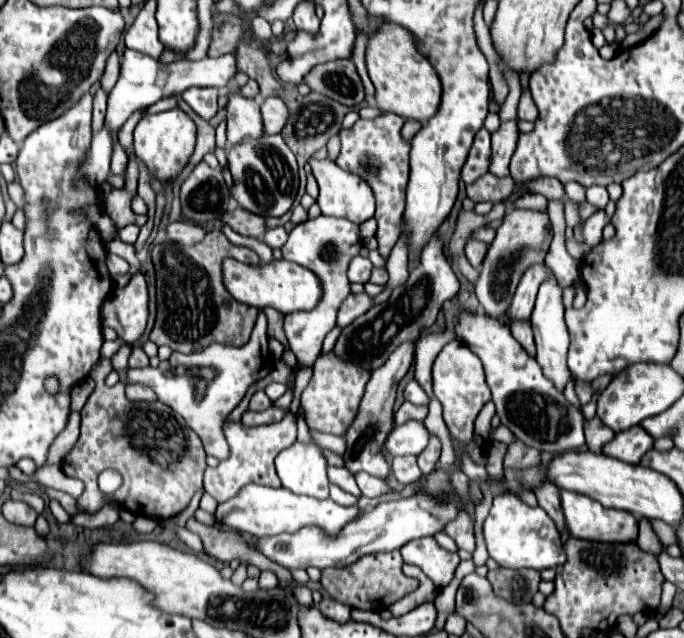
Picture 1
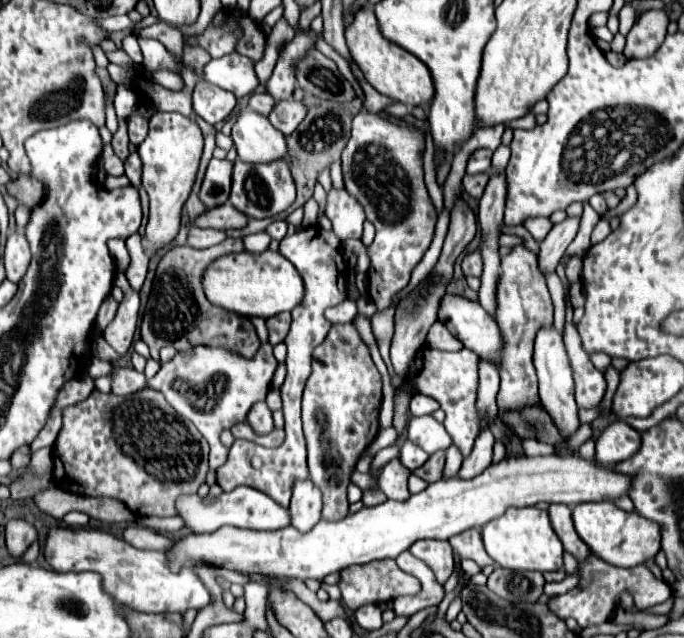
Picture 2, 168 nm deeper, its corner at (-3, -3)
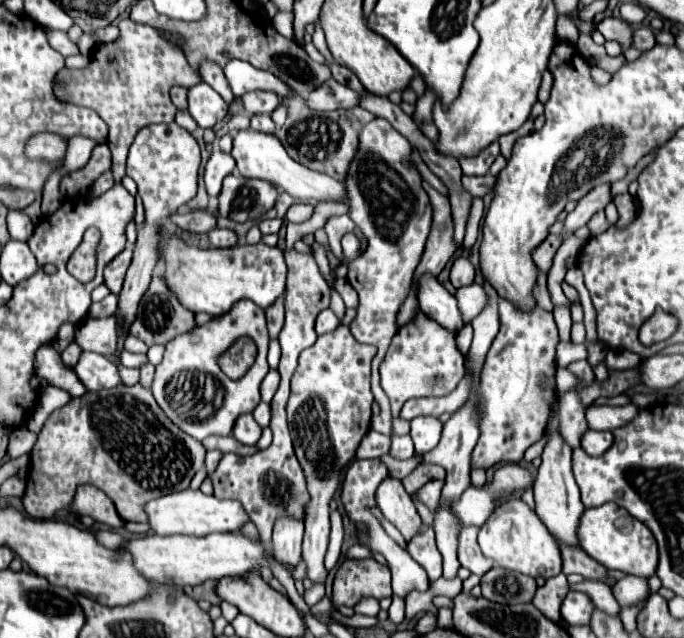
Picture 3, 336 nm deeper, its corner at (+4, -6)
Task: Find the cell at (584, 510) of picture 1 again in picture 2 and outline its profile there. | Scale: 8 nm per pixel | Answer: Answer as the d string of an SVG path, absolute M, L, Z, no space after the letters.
M579 503L573 507L573 521L579 537L587 543L593 555L615 567L637 567L653 559L661 549L661 529L655 521L639 513L627 513L613 503Z

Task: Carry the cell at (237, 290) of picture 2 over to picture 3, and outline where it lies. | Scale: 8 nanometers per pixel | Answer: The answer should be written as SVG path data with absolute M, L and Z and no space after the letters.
M170 236L166 240L166 244L160 248L160 258L166 262L166 270L164 270L164 278L170 286L170 290L178 296L178 300L192 312L206 312L212 316L222 316L226 314L238 300L252 300L256 306L260 308L268 308L272 306L282 294L284 294L284 286L286 286L286 264L284 264L284 256L282 250L278 248L270 248L264 242L260 244L242 244L242 246L232 246L232 248L194 248L194 246L186 246L182 240L178 240L176 236Z

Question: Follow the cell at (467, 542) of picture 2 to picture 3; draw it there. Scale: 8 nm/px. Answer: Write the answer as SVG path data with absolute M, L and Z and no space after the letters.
M468 526L468 528L460 530L460 536L458 536L458 560L472 574L484 576L494 566L494 562L488 560L480 552L476 536L478 536L478 528L476 526Z

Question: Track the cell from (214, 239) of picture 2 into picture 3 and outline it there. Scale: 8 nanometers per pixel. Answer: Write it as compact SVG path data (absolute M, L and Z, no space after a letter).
M214 228L208 232L208 242L212 248L230 248L236 244L236 234L232 230Z

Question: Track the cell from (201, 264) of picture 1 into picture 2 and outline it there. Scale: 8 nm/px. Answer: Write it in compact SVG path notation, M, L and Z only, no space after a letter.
M227 237L223 243L215 247L201 249L201 251L193 247L173 247L171 251L167 251L167 255L159 261L153 289L143 311L143 319L141 319L141 339L149 345L151 359L159 363L159 349L165 345L171 345L175 349L209 345L209 347L227 349L241 357L253 357L257 353L261 341L251 321L237 313L229 313L225 309L211 305L201 285L203 269L215 257L239 253L239 251L243 251L243 241L231 239L231 237Z

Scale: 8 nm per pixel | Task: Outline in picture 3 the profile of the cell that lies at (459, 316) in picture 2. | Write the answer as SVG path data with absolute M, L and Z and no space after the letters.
M424 276L418 282L418 304L428 318L436 320L448 332L458 334L466 324L456 298L432 276Z

